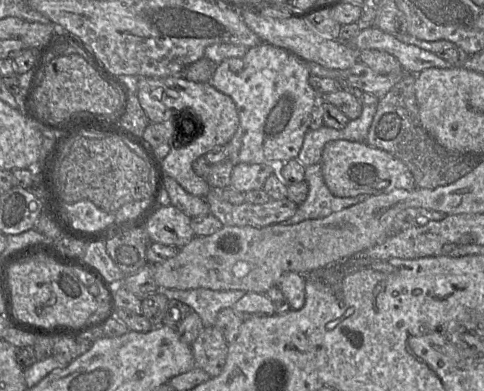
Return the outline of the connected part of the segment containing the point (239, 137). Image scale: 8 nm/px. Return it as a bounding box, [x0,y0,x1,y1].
[208,42,318,165]

